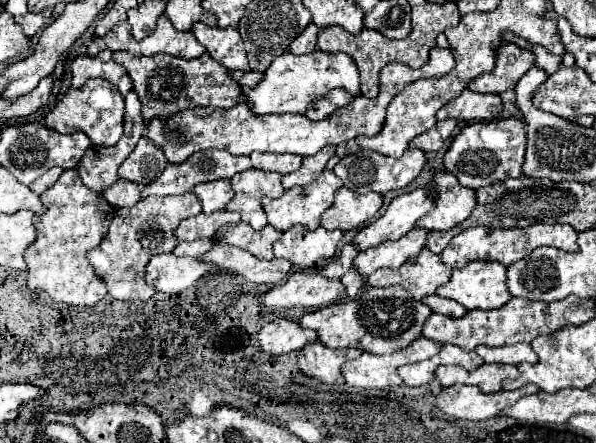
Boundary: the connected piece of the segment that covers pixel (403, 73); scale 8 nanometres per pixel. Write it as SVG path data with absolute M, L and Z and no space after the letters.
M434 47L430 51L430 59L420 69L410 69L402 63L388 63L380 71L380 93L376 99L366 99L364 95L354 97L352 103L346 107L334 111L322 121L310 121L304 115L254 115L246 103L238 103L230 109L216 109L216 107L194 107L180 113L174 113L166 119L150 119L146 137L164 151L166 159L170 163L182 163L182 159L188 159L190 155L206 149L226 149L234 155L250 155L252 151L260 153L296 153L302 157L314 155L326 145L338 145L346 143L358 135L374 137L386 117L386 107L392 101L392 97L402 91L408 83L422 79L422 77L434 77L444 75L452 71L454 57L450 49Z

